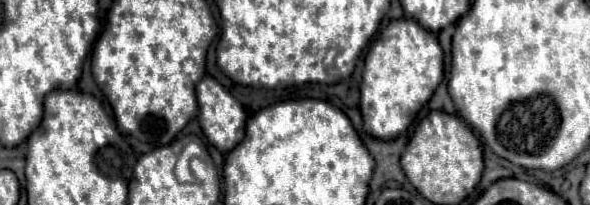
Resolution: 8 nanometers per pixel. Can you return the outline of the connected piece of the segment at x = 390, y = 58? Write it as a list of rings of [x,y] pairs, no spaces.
[[[411,18],[391,20],[365,56],[361,82],[363,130],[379,140],[395,140],[433,96],[443,80],[443,68],[443,50],[433,34],[425,32]]]

